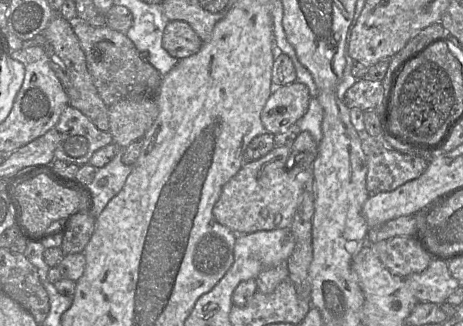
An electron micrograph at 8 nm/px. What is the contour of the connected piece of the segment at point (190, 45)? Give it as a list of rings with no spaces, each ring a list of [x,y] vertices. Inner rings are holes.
[[[169,21],[164,29],[163,48],[181,60],[197,53],[203,42],[194,29],[185,21]]]

